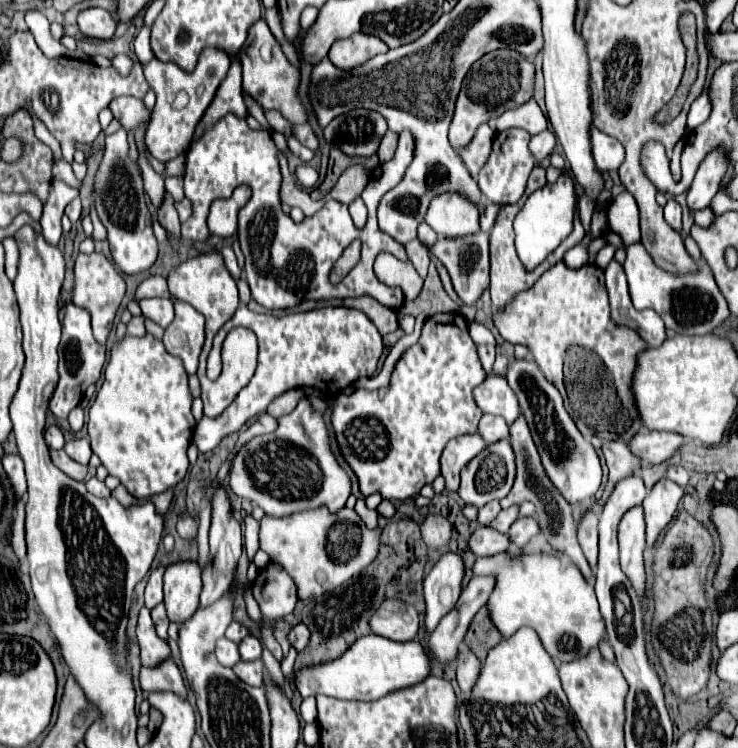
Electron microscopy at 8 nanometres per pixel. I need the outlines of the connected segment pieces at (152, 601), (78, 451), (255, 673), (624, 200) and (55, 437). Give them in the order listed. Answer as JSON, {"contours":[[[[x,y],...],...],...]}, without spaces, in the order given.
{"contours":[[[[159,566],[157,570],[151,572],[147,588],[145,588],[145,606],[149,610],[153,610],[157,604],[163,602],[163,566]]],[[[75,438],[71,442],[65,444],[63,448],[71,458],[75,458],[75,462],[79,464],[89,464],[89,458],[91,458],[91,446],[89,446],[89,440],[87,438]]],[[[253,660],[253,662],[237,662],[233,666],[233,672],[239,676],[249,686],[261,686],[263,684],[263,660]]],[[[621,192],[611,200],[607,210],[607,226],[611,232],[621,234],[625,244],[639,242],[639,210],[629,192]]],[[[49,426],[49,428],[45,430],[45,440],[47,440],[47,446],[49,446],[51,450],[61,450],[63,444],[65,444],[63,432],[61,432],[57,426]]]]}

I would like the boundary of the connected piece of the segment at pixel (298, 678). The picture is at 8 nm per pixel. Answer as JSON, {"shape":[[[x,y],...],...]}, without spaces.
{"shape":[[[367,634],[355,640],[355,644],[351,644],[351,648],[343,652],[343,656],[321,662],[317,666],[305,666],[295,670],[295,684],[303,698],[325,694],[341,700],[373,702],[387,692],[393,692],[395,688],[407,688],[411,684],[419,684],[419,680],[425,680],[429,676],[427,662],[427,650],[415,640],[393,642],[375,634]]]}

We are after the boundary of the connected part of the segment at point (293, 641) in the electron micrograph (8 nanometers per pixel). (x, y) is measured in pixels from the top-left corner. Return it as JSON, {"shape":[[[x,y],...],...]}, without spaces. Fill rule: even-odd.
{"shape":[[[297,624],[297,626],[293,626],[293,628],[289,630],[287,640],[289,640],[289,644],[291,644],[291,646],[293,646],[297,652],[301,652],[301,650],[307,646],[309,636],[311,636],[309,628],[307,628],[305,624]]]}

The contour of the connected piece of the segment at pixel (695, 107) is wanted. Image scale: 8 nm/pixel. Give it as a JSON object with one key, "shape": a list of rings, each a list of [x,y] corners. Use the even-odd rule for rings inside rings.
{"shape":[[[703,90],[703,94],[691,104],[689,116],[687,116],[687,128],[697,128],[699,124],[703,124],[703,120],[707,120],[707,116],[711,114],[711,102],[707,96],[707,90]]]}

